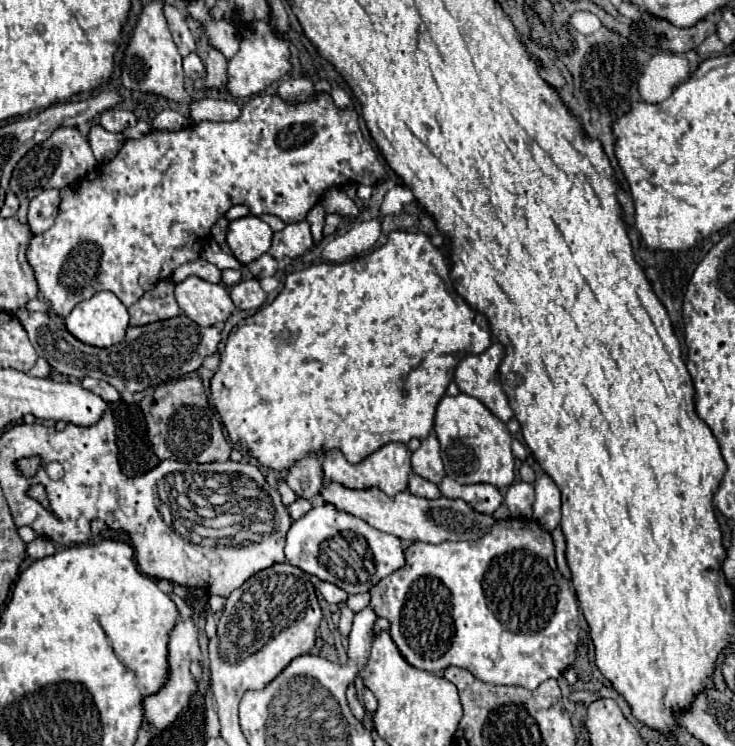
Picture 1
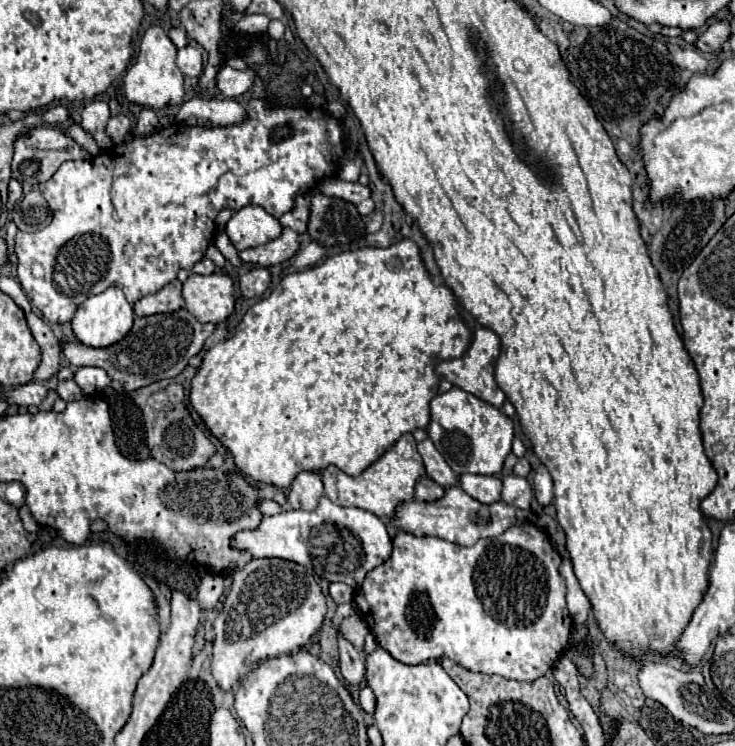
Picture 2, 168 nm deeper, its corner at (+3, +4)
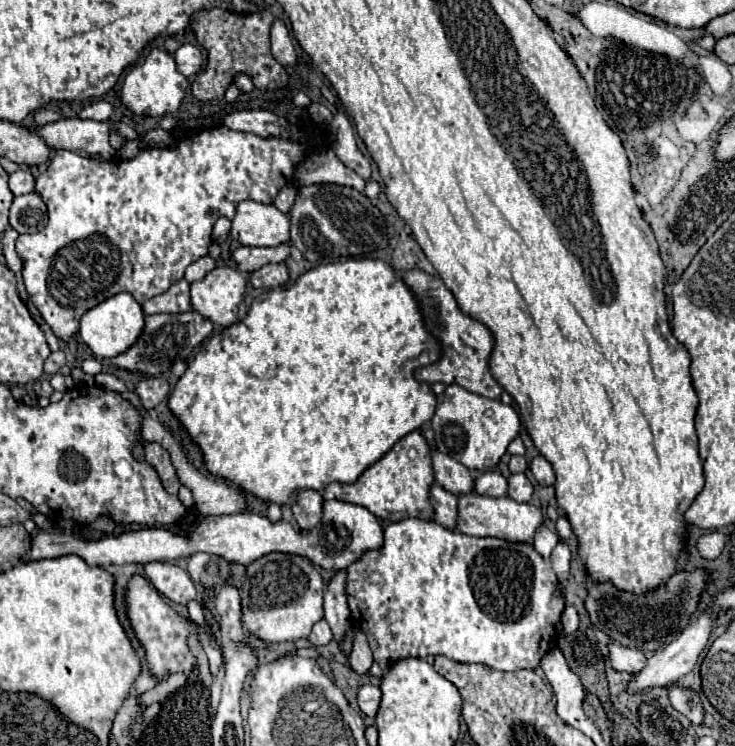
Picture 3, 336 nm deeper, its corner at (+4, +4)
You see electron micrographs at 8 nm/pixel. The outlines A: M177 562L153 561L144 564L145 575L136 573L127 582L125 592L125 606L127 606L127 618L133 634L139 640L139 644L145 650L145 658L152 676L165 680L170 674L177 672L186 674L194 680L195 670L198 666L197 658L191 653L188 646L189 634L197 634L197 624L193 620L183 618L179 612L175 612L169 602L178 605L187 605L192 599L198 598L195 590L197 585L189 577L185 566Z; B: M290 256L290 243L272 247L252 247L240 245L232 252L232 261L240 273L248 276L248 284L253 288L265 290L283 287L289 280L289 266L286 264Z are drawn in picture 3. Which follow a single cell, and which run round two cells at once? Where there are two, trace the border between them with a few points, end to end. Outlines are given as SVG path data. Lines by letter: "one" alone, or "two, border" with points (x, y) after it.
A: two, border (146, 576), (152, 586), (168, 602)
B: two, border (284, 262), (265, 263), (248, 276)

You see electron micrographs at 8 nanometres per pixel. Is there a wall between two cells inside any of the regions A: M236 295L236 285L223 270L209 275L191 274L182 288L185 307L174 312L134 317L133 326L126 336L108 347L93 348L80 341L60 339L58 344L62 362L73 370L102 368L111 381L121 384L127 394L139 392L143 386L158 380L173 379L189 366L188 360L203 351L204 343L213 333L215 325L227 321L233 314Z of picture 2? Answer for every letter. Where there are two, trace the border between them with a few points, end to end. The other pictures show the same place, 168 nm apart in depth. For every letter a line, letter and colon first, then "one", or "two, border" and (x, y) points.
A: two, border (184, 307), (199, 321), (213, 322), (215, 324)

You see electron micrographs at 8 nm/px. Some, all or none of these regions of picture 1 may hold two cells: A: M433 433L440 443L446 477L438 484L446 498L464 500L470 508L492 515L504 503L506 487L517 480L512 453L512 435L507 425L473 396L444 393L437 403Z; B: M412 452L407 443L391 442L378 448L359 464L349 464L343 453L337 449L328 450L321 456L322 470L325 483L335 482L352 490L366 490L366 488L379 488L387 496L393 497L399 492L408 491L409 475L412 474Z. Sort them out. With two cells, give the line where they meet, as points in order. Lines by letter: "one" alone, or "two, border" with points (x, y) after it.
A: two, border (446, 476), (448, 475), (461, 483), (490, 483), (503, 490)
B: one

